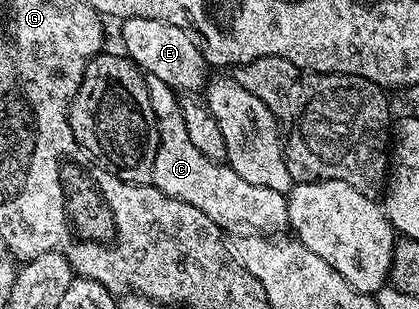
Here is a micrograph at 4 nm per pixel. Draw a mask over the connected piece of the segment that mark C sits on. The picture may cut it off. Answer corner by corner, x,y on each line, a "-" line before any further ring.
153,76
146,78
149,99
153,103
155,125
159,129
159,146
153,159
150,184
158,187
165,195
193,203
197,211
205,211
221,227
248,225
248,230
259,235
279,235
288,228
287,198
269,187
257,187
257,183
245,183
230,165
211,161
189,140
185,131
185,119
179,106
180,100
170,85
161,83

